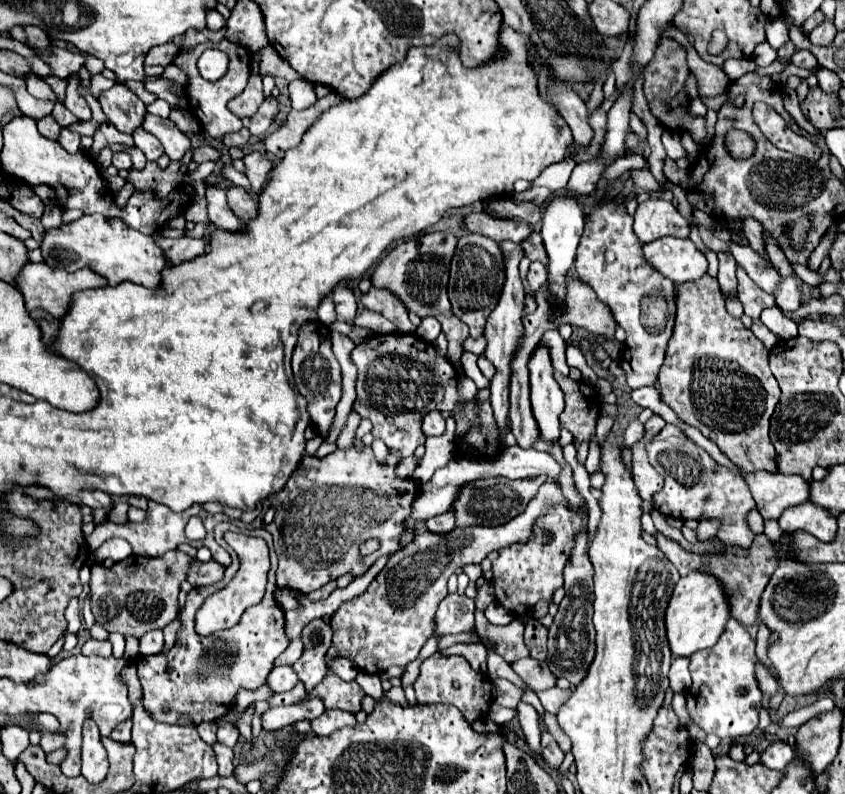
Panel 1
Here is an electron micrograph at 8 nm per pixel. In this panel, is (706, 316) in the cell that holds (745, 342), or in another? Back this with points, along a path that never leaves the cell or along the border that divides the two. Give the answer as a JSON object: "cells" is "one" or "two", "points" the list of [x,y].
{"cells":"one","points":[[726,346]]}

